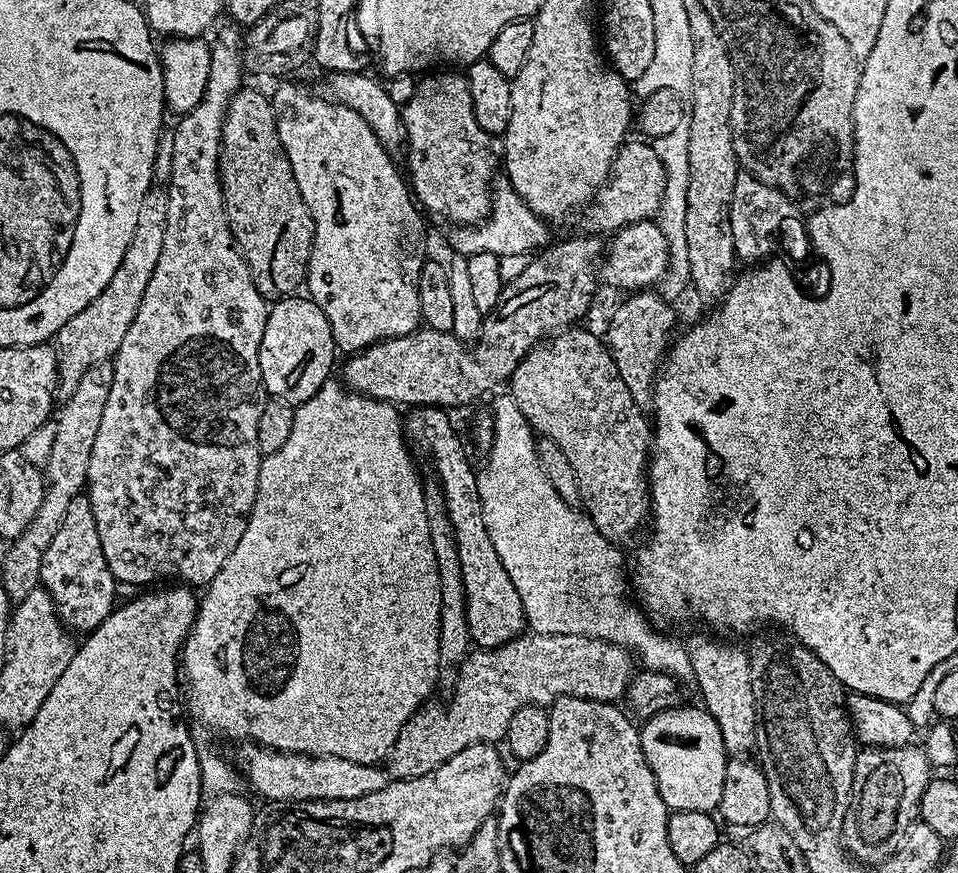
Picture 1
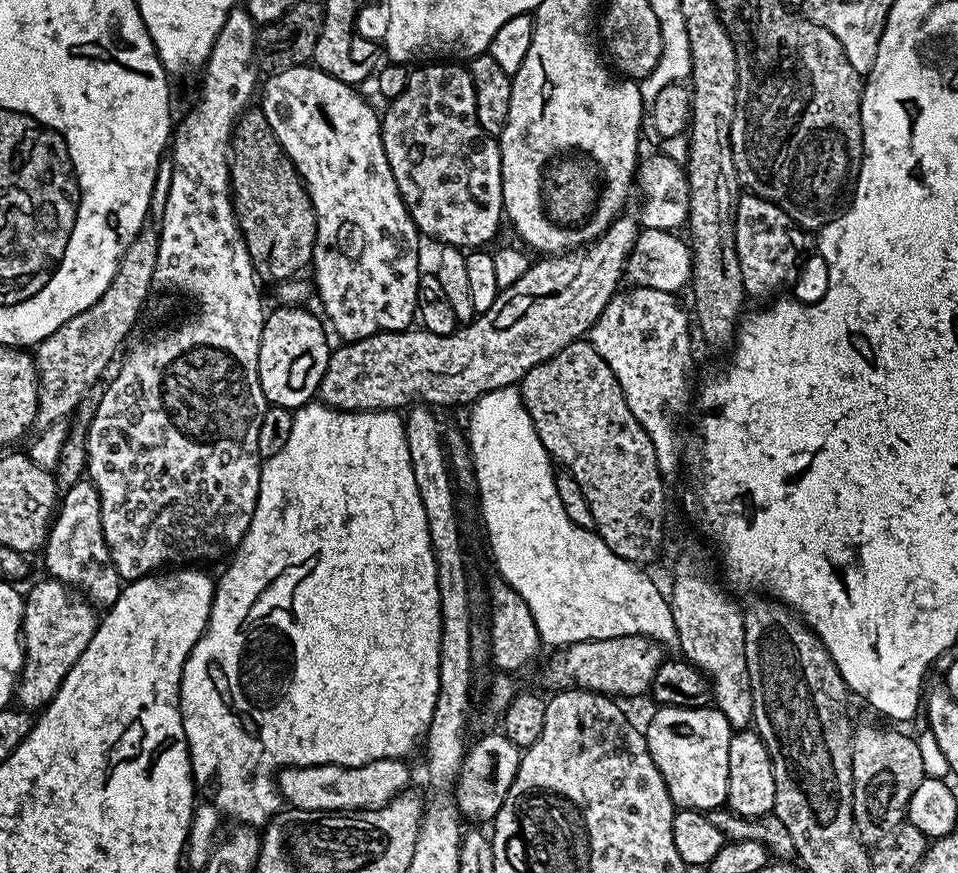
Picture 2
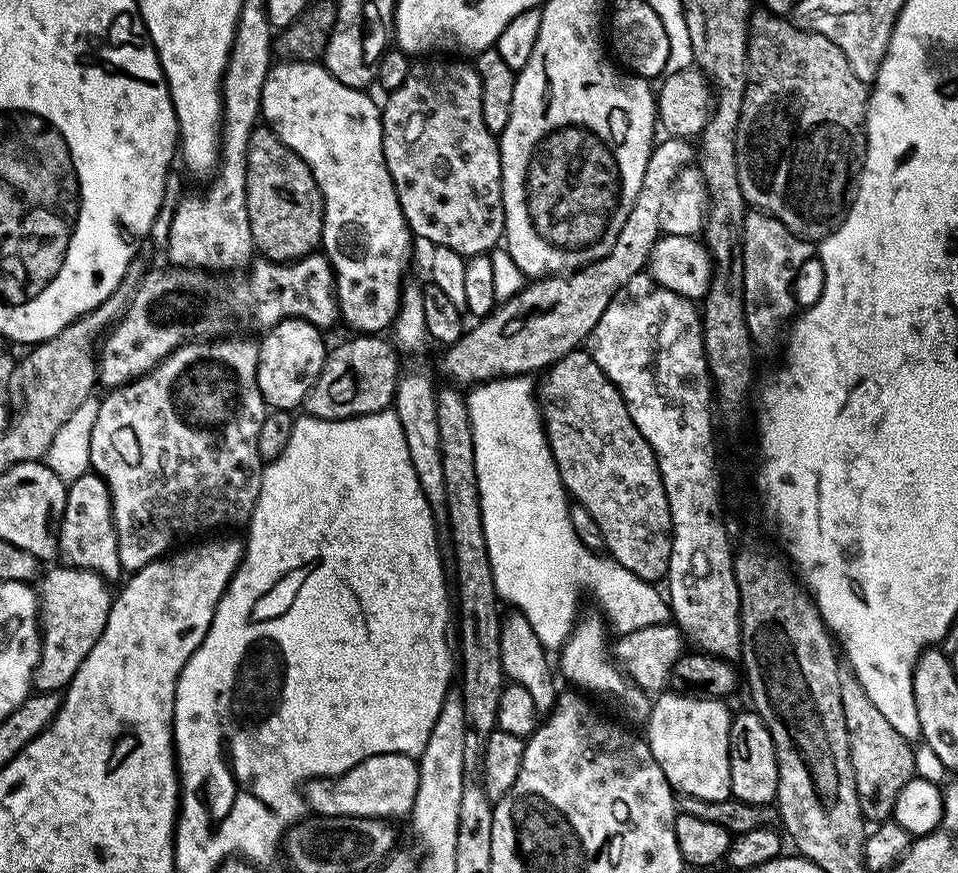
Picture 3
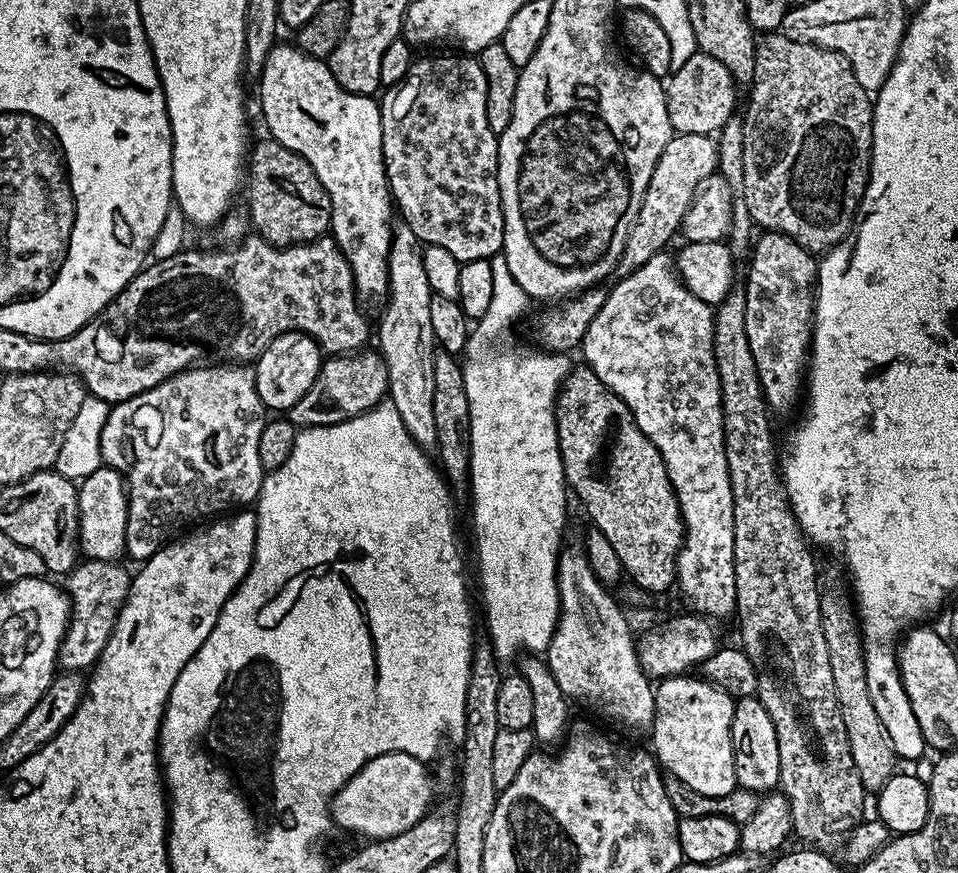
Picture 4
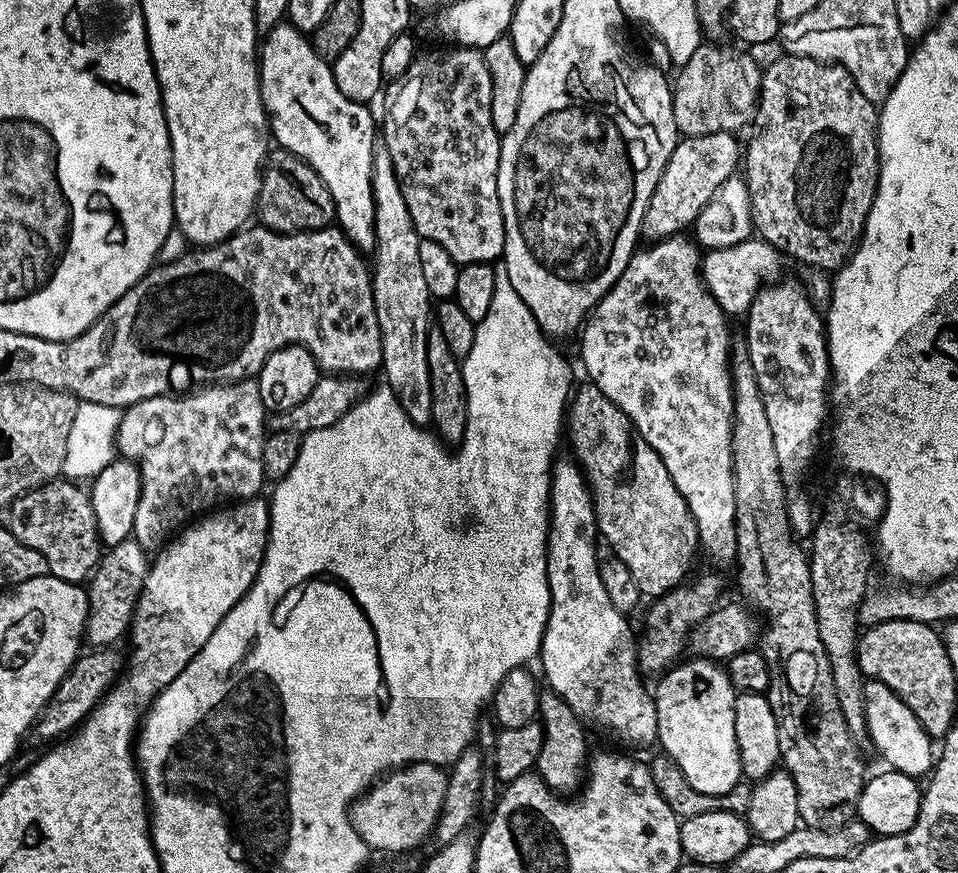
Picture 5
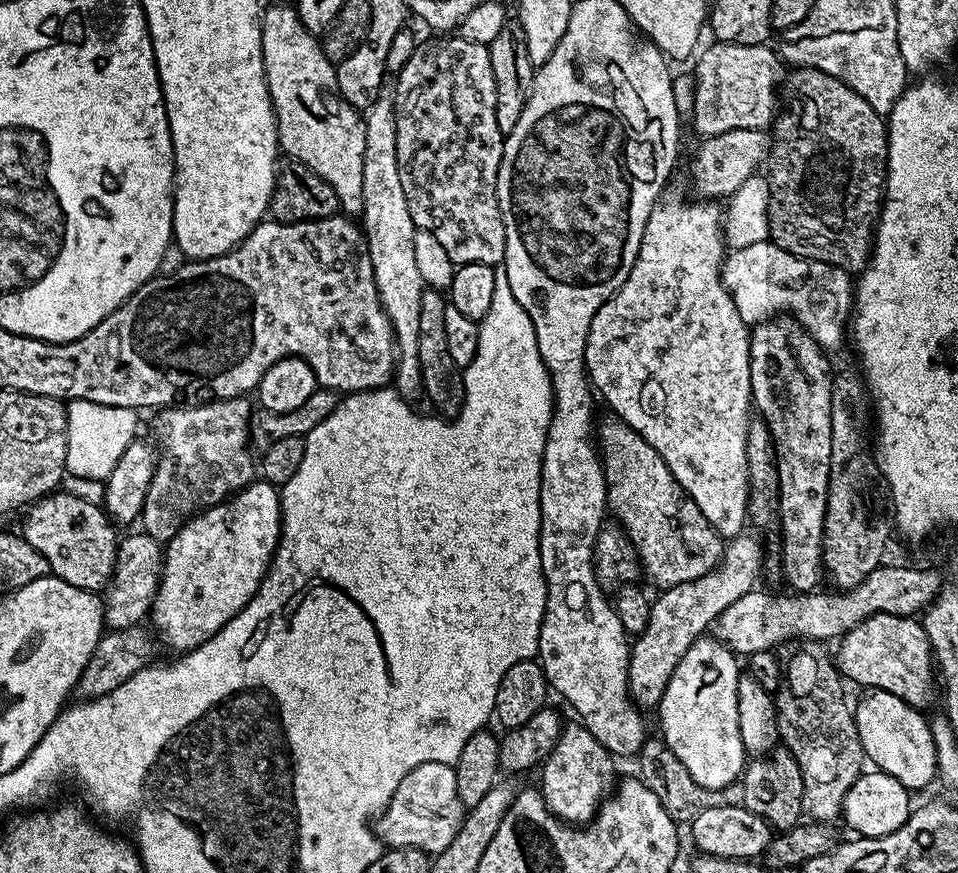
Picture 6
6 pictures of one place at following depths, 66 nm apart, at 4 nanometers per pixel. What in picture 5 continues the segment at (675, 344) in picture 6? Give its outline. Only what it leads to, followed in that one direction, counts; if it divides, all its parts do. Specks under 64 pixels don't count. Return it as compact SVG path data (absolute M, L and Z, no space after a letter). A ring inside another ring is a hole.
M677 234L668 236L665 240L657 240L651 246L641 247L630 258L630 262L626 266L626 270L622 270L622 274L618 278L618 282L611 288L608 293L602 297L596 304L595 308L588 313L583 325L580 336L580 360L584 363L584 368L588 371L587 379L598 386L598 390L602 390L602 394L606 394L606 398L610 398L610 402L614 402L614 406L618 406L630 418L633 428L640 433L642 438L646 438L646 442L651 448L660 455L662 462L666 466L666 470L670 470L670 478L674 482L674 486L678 486L678 490L682 494L682 498L686 498L690 514L694 518L694 522L698 526L698 534L700 535L700 546L703 555L708 555L716 564L731 565L736 559L736 502L734 500L734 474L732 473L732 411L734 410L734 398L732 397L732 369L730 367L730 335L728 336L728 324L726 314L718 306L718 302L710 294L710 290L705 286L702 279L702 252L699 247L691 239L687 240L687 235Z

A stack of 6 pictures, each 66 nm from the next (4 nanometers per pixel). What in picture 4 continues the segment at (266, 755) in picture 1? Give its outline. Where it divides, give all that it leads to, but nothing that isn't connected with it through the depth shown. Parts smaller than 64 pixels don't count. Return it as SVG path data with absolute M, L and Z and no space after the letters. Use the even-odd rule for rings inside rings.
M391 752L382 754L362 766L339 788L330 801L333 825L348 832L368 836L369 841L389 840L402 834L427 816L432 804L434 776L429 765L410 754Z

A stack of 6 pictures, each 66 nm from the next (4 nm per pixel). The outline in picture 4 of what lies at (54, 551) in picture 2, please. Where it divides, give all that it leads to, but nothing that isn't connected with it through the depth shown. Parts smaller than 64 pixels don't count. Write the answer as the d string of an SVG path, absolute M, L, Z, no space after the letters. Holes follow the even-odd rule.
M101 466L94 470L94 474L79 481L76 490L76 510L80 518L79 551L89 560L119 561L120 555L123 557L126 552L128 521L128 490L120 472Z

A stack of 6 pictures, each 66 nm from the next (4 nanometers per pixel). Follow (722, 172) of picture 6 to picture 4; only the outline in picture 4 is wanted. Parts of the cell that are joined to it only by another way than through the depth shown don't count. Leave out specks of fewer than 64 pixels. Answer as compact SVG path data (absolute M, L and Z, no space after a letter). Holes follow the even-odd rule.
M673 134L670 142L666 142L666 150L662 150L662 158L658 158L654 174L650 174L650 186L646 186L644 201L630 226L618 265L620 276L628 276L638 270L638 266L650 262L650 258L669 247L667 244L671 242L672 235L676 236L681 231L684 215L695 198L698 182L717 171L719 153L717 141L712 136Z

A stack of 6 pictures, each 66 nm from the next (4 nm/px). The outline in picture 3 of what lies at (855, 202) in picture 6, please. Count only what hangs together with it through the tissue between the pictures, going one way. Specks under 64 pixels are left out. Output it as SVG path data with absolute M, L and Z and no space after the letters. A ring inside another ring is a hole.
M763 10L757 11L750 20L750 31L748 34L748 70L746 72L746 86L744 87L744 97L742 98L742 118L738 118L738 134L736 135L736 157L738 158L738 182L740 189L744 195L745 205L751 206L753 209L761 212L768 212L774 218L781 220L794 235L801 237L809 242L819 242L825 236L835 230L835 228L844 221L844 215L848 209L852 207L852 200L856 197L856 183L860 180L860 172L864 168L864 155L868 149L868 94L869 89L858 78L858 74L854 74L854 70L850 70L850 62L846 62L846 54L842 54L842 50L838 50L838 46L834 46L834 42L830 42L830 38L826 38L817 32L805 32L803 28L797 28L791 19L774 16L771 12Z

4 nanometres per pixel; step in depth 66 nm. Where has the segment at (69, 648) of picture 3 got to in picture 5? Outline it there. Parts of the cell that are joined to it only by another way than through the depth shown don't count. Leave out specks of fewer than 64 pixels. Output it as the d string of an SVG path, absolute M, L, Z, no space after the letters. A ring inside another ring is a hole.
M131 538L111 545L101 555L90 579L86 584L88 593L88 623L86 625L87 643L92 646L112 646L115 640L125 639L136 612L136 603L146 574L150 567L150 556L137 540Z

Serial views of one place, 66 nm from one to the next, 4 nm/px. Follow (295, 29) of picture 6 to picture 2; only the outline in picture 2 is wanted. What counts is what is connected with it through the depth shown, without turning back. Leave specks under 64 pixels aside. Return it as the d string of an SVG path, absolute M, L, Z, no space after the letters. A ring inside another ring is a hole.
M285 66L273 71L273 76L265 84L263 81L262 111L312 200L316 215L316 245L312 251L310 272L316 275L314 292L317 297L320 295L323 315L326 320L328 315L331 331L336 331L344 342L361 340L379 332L411 329L417 319L422 237L398 194L398 182L394 182L380 137L381 117L356 93L359 91L354 90L353 85L343 84L315 66L296 67L300 66Z

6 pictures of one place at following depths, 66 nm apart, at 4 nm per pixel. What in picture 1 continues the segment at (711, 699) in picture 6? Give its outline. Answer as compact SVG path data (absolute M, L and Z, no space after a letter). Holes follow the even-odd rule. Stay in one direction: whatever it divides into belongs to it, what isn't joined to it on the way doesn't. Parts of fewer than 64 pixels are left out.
M703 707L670 708L651 716L639 729L642 754L656 779L658 794L672 812L719 809L726 753L718 722Z

